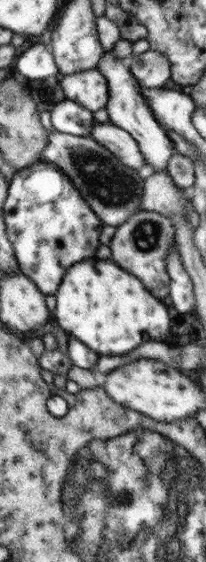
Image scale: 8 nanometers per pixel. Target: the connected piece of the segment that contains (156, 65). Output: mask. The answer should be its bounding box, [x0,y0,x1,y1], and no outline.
[128,50,171,88]

